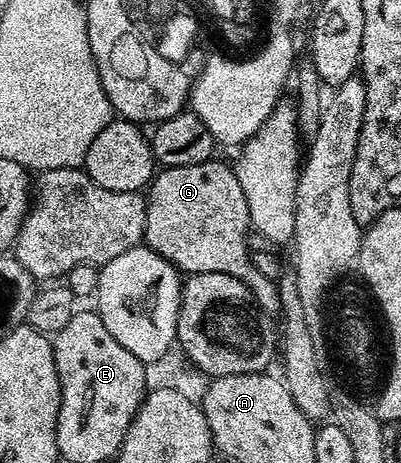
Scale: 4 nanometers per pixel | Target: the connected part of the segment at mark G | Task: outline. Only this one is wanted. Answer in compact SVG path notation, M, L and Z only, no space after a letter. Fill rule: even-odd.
M216 162L165 167L155 172L146 191L150 202L143 242L181 272L232 275L248 286L249 296L266 314L279 316L280 288L277 280L258 273L248 256L248 243L244 240L250 232L248 206L235 170L229 164L227 167Z

